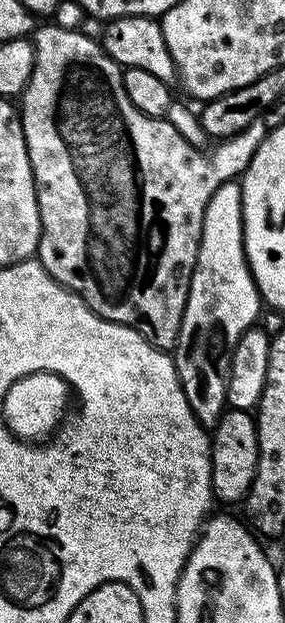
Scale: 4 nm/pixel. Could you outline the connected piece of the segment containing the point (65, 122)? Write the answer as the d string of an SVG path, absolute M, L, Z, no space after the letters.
M43 23L43 25L34 30L33 44L35 47L35 62L33 63L33 69L31 71L31 78L29 79L27 86L23 88L21 94L21 102L23 101L23 113L21 109L21 126L23 129L23 139L27 145L27 155L29 157L29 163L31 164L31 171L35 176L35 194L37 195L37 203L39 204L39 218L41 219L41 235L39 236L39 252L37 259L45 267L45 271L49 271L49 275L52 277L58 285L64 285L69 291L76 293L80 299L86 303L87 306L99 317L104 317L106 321L116 321L119 325L127 325L130 329L136 329L140 335L145 338L151 345L154 345L156 349L164 351L174 350L177 339L179 338L179 332L181 331L181 319L185 315L185 303L187 302L187 296L189 295L189 283L191 282L191 276L193 275L193 267L197 263L197 247L201 243L201 223L203 222L203 216L205 215L205 207L209 203L209 199L213 195L213 191L223 181L229 181L238 178L249 167L251 157L254 155L259 144L267 138L269 132L269 125L266 125L266 120L260 119L249 123L249 127L245 127L235 137L228 137L218 142L219 150L212 155L211 161L203 153L198 153L185 138L179 134L179 129L175 125L170 125L170 120L162 117L150 117L145 115L141 111L137 111L137 107L133 107L133 103L129 103L129 95L125 95L125 87L123 86L123 69L117 64L112 57L104 51L102 44L98 40L95 41L91 37L86 37L83 33L78 33L75 29L62 29L59 25L51 25L55 23Z

